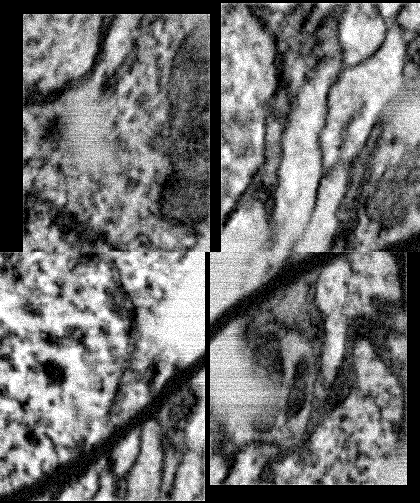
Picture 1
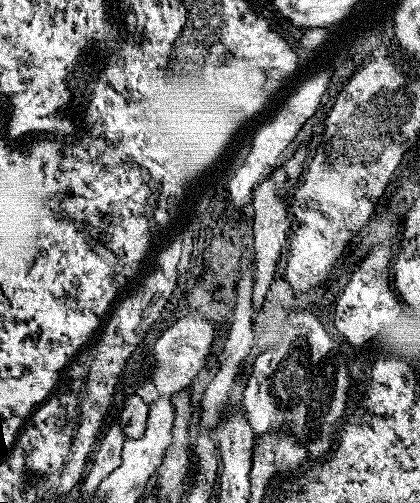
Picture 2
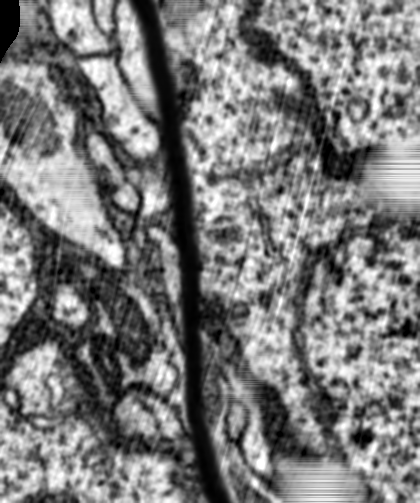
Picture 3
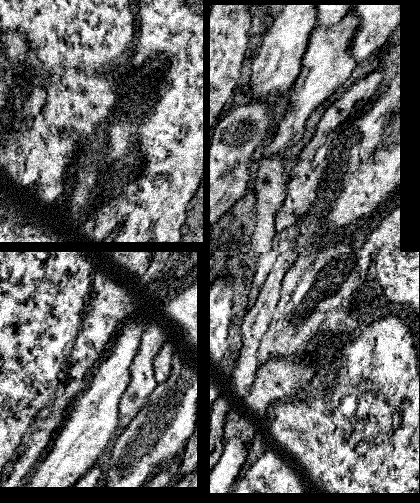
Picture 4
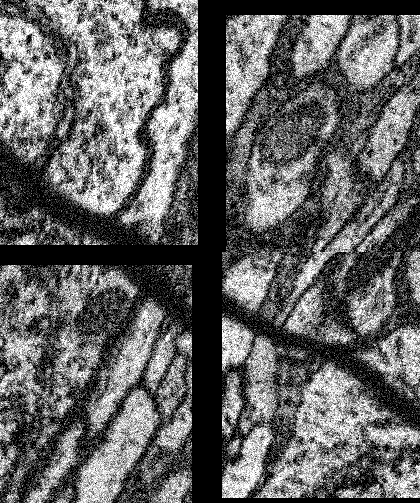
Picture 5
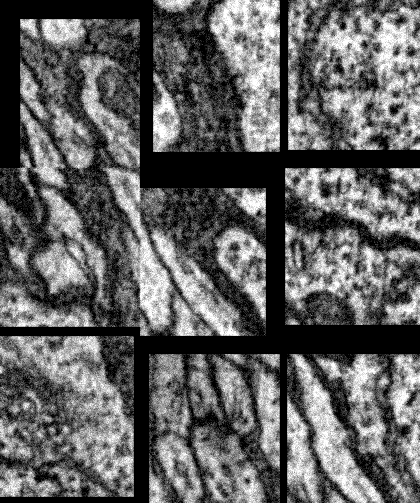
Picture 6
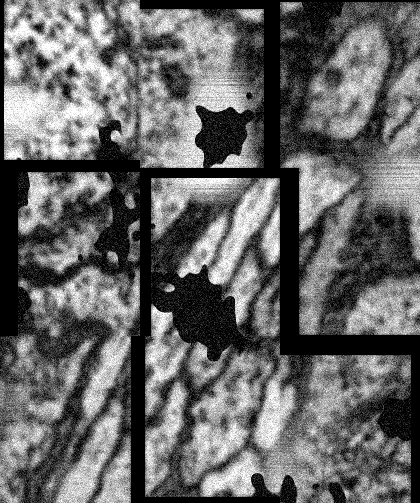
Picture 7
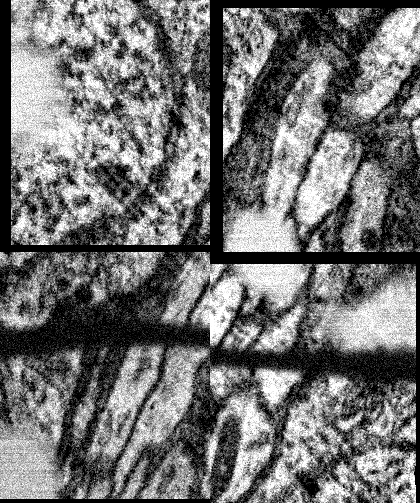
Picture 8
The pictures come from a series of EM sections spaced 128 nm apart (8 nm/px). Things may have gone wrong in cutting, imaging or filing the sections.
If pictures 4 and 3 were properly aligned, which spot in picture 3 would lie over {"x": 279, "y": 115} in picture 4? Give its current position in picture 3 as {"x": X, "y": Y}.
{"x": 134, "y": 97}

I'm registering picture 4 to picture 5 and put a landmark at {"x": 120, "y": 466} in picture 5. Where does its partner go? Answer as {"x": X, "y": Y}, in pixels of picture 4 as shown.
{"x": 121, "y": 432}

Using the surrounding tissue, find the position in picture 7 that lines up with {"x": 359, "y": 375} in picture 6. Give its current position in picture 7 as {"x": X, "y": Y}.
{"x": 51, "y": 356}

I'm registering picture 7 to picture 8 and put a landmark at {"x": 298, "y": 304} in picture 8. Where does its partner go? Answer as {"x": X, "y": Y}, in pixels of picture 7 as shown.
{"x": 320, "y": 272}

